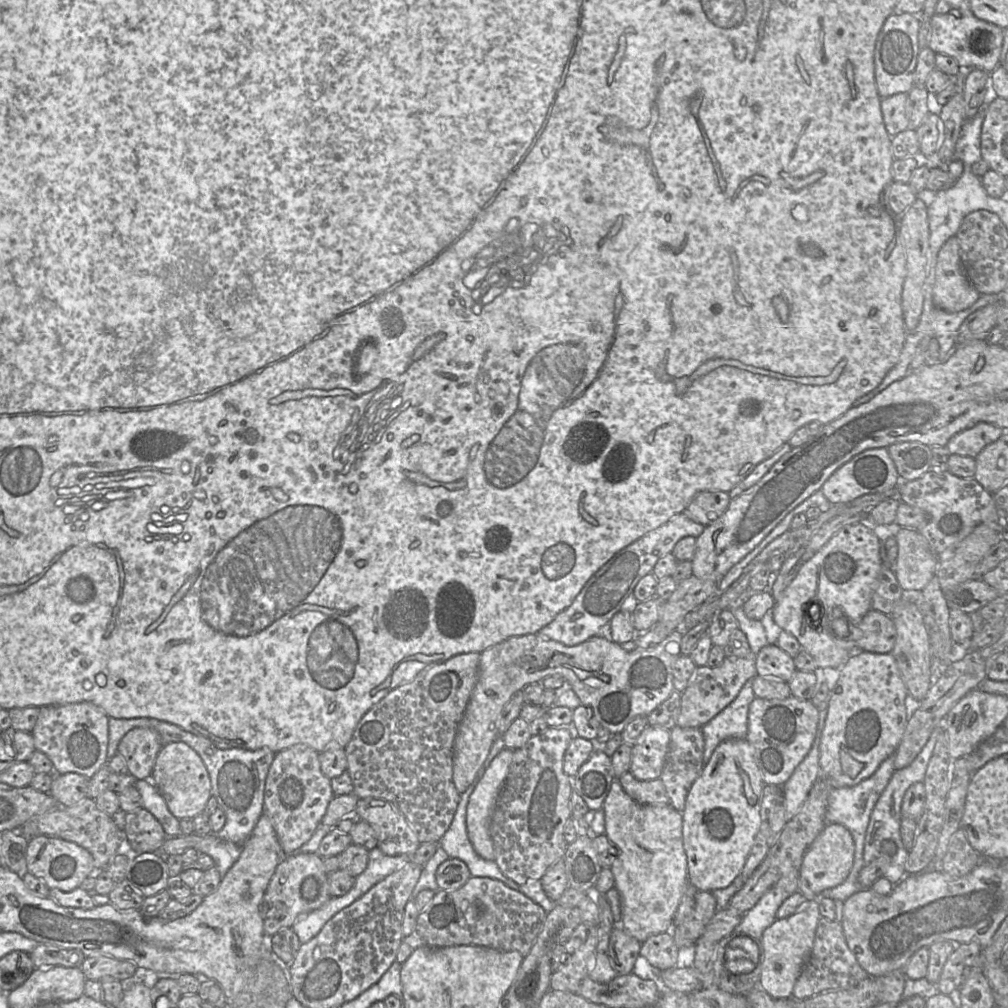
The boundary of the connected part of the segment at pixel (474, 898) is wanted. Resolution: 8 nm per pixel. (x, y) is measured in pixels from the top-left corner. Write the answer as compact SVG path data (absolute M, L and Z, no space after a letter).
M471 876L456 890L440 889L435 893L420 911L413 932L403 938L396 960L404 963L414 950L422 946L478 945L502 951L518 951L526 956L544 925L546 915L540 905L503 882Z

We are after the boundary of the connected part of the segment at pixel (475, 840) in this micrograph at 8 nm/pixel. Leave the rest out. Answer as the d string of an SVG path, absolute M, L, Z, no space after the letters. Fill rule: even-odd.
M504 748L491 762L469 797L466 810L468 837L475 852L494 861L489 823L499 793L508 775L514 750Z

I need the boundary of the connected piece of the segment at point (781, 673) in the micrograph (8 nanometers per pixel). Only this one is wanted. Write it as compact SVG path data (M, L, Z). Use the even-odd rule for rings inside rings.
M777 645L764 646L755 657L757 675L773 676L788 682L796 671L794 659Z

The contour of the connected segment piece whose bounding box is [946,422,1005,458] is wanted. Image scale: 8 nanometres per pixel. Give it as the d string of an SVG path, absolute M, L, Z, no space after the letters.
M980 422L955 434L946 447L951 454L975 458L987 445L997 441L1005 431L998 426Z

